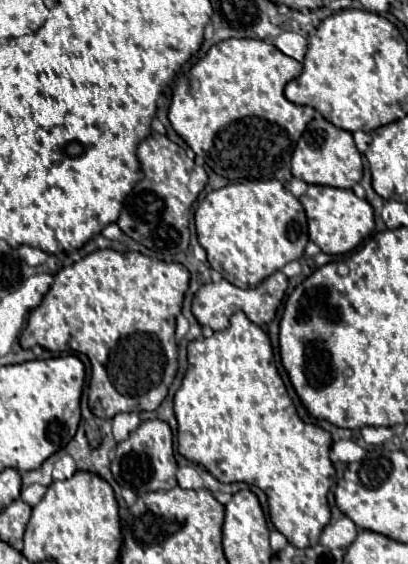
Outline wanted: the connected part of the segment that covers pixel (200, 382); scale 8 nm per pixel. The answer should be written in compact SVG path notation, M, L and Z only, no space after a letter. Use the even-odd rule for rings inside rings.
M237 311L231 317L231 325L223 331L215 331L209 339L195 339L187 345L189 367L179 391L175 393L175 419L177 419L177 451L203 465L217 481L231 483L243 481L257 485L269 503L269 519L281 531L293 547L311 547L319 543L323 527L331 519L327 493L335 475L329 459L331 435L315 425L305 425L277 373L271 367L273 349L267 333L251 323L245 313Z

